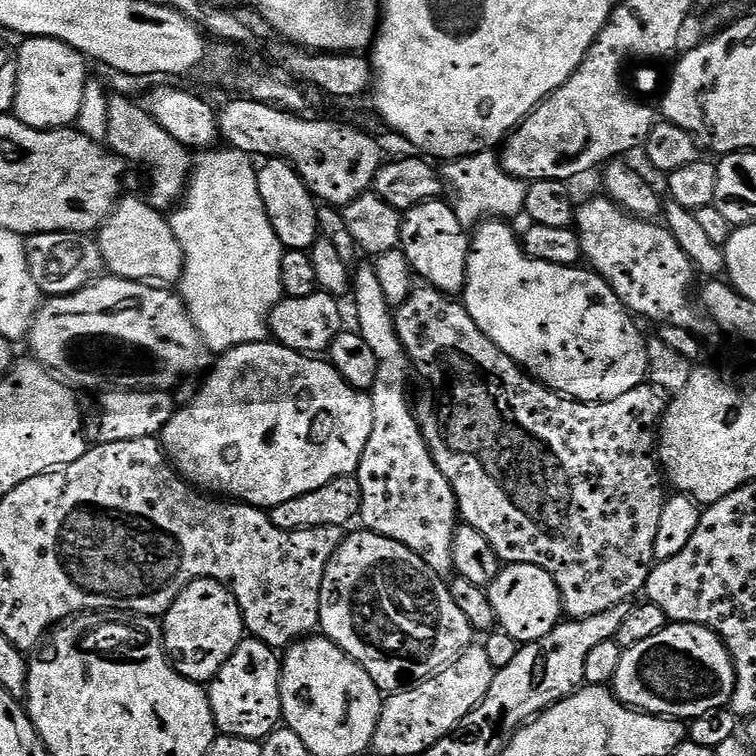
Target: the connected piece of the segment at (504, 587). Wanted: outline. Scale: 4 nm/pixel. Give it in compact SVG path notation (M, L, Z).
M510 564L501 567L498 578L488 585L486 591L494 606L497 625L521 646L544 640L561 623L562 605L558 586L554 578L538 566Z

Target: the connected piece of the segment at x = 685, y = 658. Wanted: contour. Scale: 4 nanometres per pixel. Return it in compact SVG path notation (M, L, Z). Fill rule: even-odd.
M673 624L662 629L654 638L638 642L638 646L622 651L622 662L618 662L618 674L614 681L614 691L623 704L646 712L650 716L666 716L669 720L689 722L699 716L708 716L719 708L727 709L736 689L736 667L732 655L717 632L697 624Z

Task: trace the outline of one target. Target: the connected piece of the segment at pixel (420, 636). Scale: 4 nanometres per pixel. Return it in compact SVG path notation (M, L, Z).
M349 531L345 535L344 541L338 546L338 550L330 558L330 562L326 566L326 574L322 578L322 590L320 591L319 631L327 639L334 641L350 659L358 662L362 666L362 670L366 670L366 674L370 674L372 681L380 687L381 693L402 692L405 688L411 688L414 684L421 684L424 680L430 679L431 676L436 675L443 668L447 668L448 665L452 664L467 648L473 647L474 640L472 640L472 636L474 637L474 629L471 622L466 618L466 614L462 614L462 610L458 610L449 585L435 572L432 572L430 566L426 566L426 562L422 562L422 558L417 552L411 552L406 546L402 546L402 542L394 542L377 532L359 531Z

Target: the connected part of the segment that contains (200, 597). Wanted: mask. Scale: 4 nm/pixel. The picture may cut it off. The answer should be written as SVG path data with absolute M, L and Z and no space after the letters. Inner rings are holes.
M192 580L162 617L164 651L187 680L210 682L246 639L244 616L236 595L219 580Z

